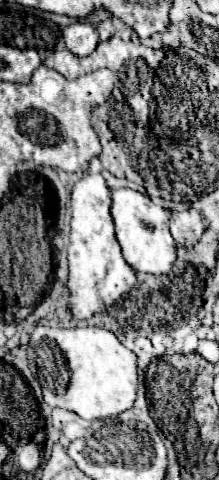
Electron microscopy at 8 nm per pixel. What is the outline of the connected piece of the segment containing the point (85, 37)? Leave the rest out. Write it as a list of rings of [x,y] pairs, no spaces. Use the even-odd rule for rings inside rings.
[[[76,21],[74,25],[68,25],[66,29],[62,29],[62,35],[66,47],[74,55],[90,55],[98,45],[98,31],[86,21]]]

